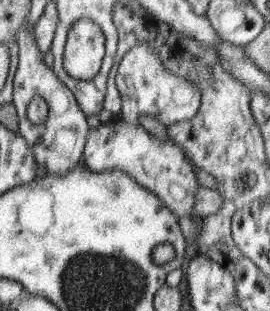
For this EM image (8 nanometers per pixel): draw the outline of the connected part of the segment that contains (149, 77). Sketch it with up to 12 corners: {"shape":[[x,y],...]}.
{"shape":[[148,43],[120,60],[122,122],[191,119],[202,93]]}

